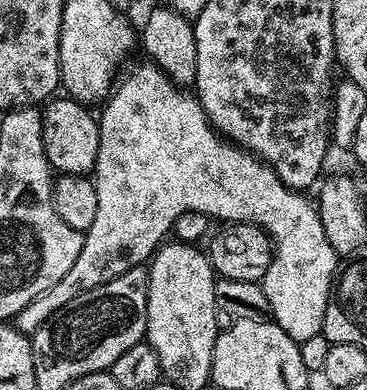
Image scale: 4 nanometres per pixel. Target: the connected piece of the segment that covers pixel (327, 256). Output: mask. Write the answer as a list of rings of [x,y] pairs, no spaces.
[[[145,60],[142,66],[135,67],[120,82],[121,79],[112,87],[104,103],[105,111],[99,115],[98,154],[91,171],[91,181],[98,196],[94,223],[84,231],[81,251],[79,256],[75,256],[75,264],[67,268],[67,276],[63,276],[63,280],[56,282],[50,290],[31,300],[27,308],[17,313],[17,329],[26,336],[34,335],[51,320],[48,318],[56,319],[62,311],[72,307],[80,294],[120,279],[120,274],[127,273],[140,262],[148,263],[172,231],[173,221],[184,210],[208,214],[210,219],[217,220],[228,216],[229,206],[257,206],[257,211],[251,215],[252,221],[268,232],[275,243],[273,263],[259,283],[267,296],[268,313],[272,321],[283,328],[287,336],[291,336],[293,342],[306,344],[316,334],[320,335],[325,325],[329,295],[339,270],[339,255],[323,232],[316,205],[308,202],[302,191],[285,185],[272,169],[255,160],[252,153],[242,152],[222,140],[196,97],[192,93],[184,94],[180,90],[182,87],[160,66]]]

